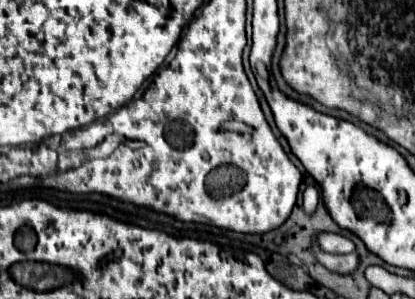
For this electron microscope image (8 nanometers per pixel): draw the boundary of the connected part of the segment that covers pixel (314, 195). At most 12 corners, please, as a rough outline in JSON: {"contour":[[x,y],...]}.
{"contour":[[308,186],[303,193],[303,206],[313,213],[321,199],[320,191]]}

